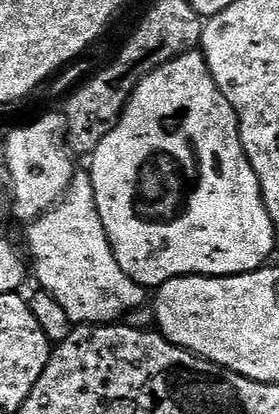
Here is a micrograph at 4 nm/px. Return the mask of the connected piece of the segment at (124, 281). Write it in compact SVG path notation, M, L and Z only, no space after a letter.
M80 171L75 172L73 174L73 179L71 184L68 187L67 192L64 196L58 201L55 207L51 210L48 210L43 214L43 216L39 217L38 220L33 221L29 224L28 231L28 250L29 256L31 255L35 258L32 261L32 271L34 277L37 277L39 285L45 292L54 296L57 299L58 303L61 303L62 307L66 309L66 315L69 315L72 323L74 325L101 325L101 324L113 324L117 322L120 318L122 318L122 323L128 327L131 327L135 330L153 330L156 324L156 313L155 310L148 304L148 306L144 305L139 307L146 299L147 290L137 284L136 281L132 281L129 276L126 275L124 271L118 265L118 261L116 256L113 253L113 249L110 247L109 237L106 235L105 227L102 225L101 216L98 215L97 211L97 203L94 199L94 187L91 174L89 172L84 171L84 173L80 173Z

